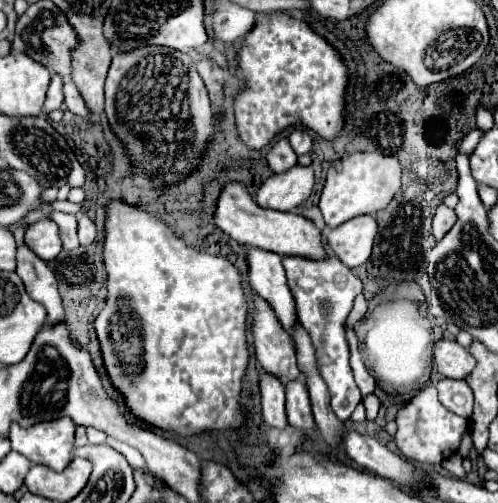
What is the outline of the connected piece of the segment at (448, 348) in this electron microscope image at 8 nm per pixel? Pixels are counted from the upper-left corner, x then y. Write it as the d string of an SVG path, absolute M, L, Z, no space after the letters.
M438 340L434 344L434 368L444 378L466 378L474 370L472 354L454 340Z

